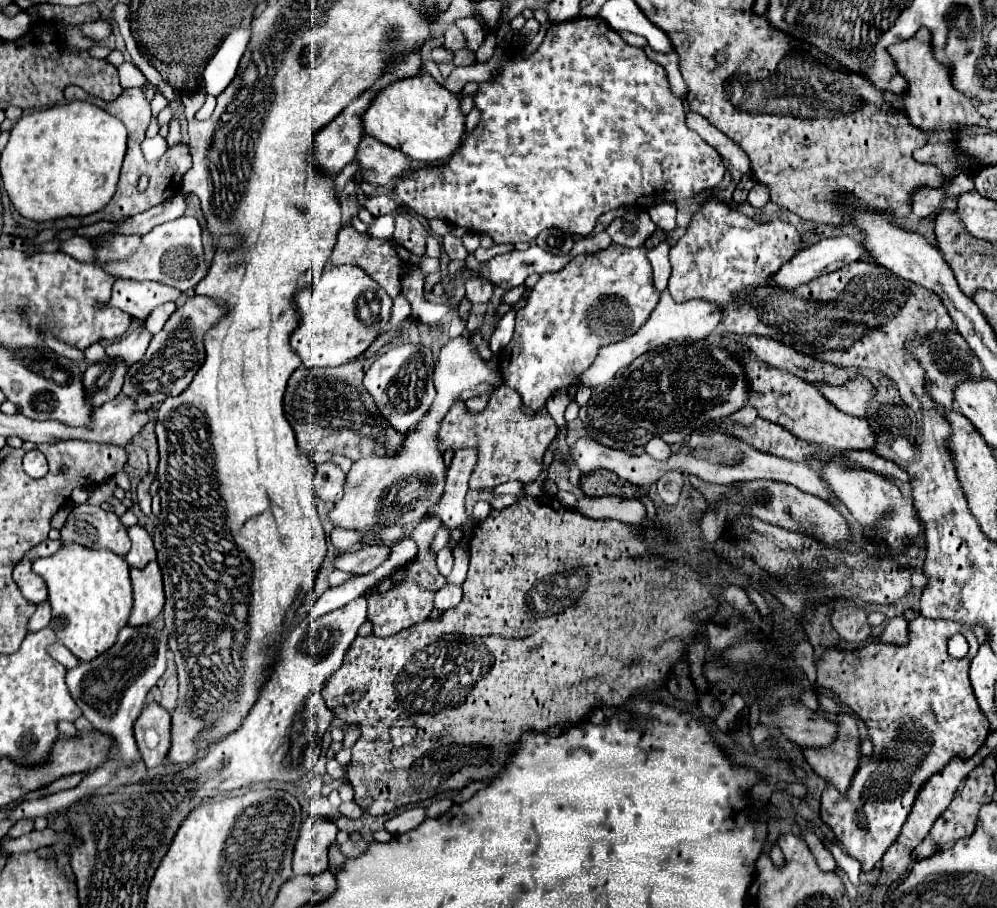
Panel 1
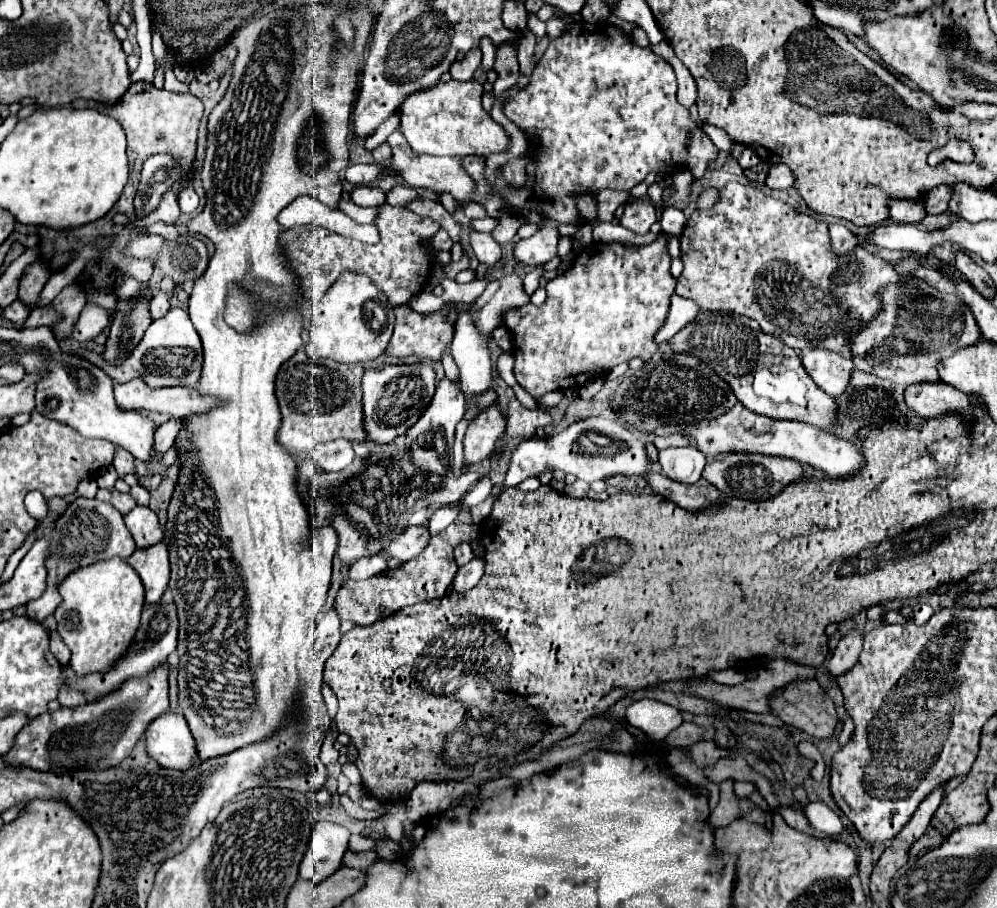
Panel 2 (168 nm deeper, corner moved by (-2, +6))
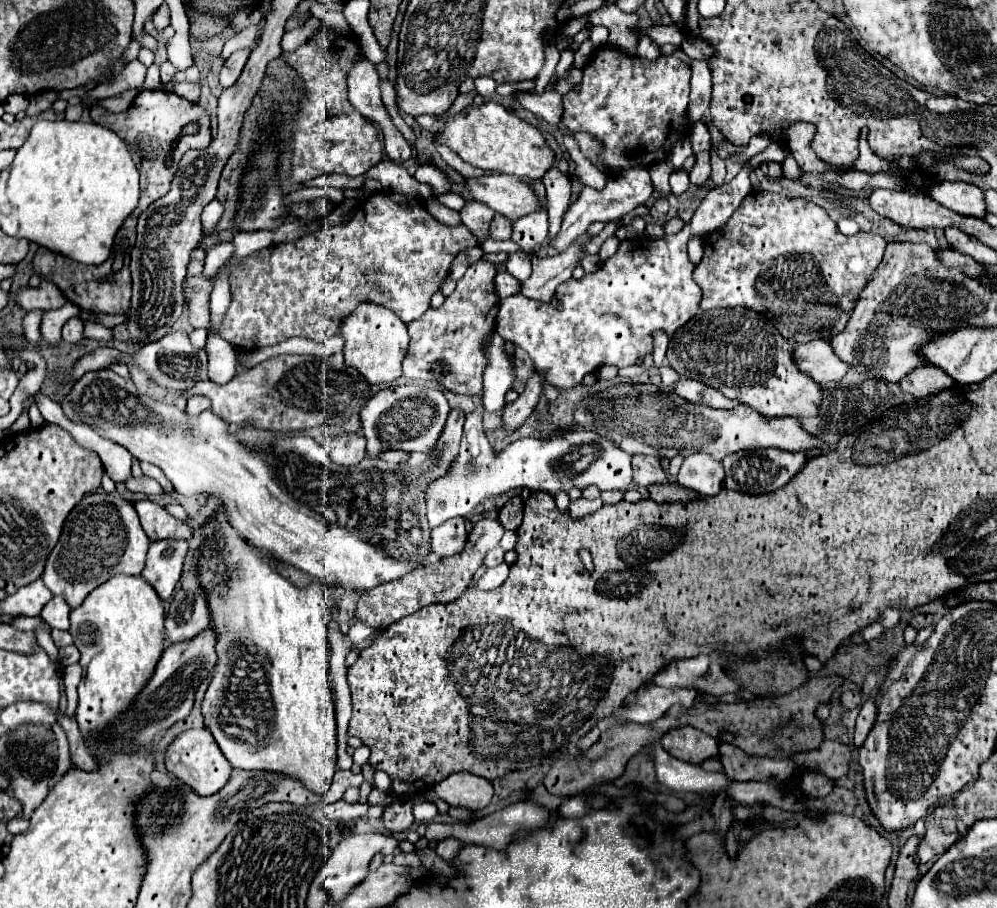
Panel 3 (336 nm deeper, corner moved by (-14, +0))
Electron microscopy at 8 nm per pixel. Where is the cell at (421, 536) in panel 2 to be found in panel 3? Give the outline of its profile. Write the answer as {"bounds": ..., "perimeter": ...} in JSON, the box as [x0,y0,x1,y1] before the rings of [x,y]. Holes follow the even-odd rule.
{"bounds":[430,517,466,557],"perimeter":[[[454,517],[448,519],[446,523],[438,525],[436,529],[432,529],[432,537],[430,537],[430,545],[432,551],[440,557],[448,557],[448,555],[456,555],[458,551],[462,551],[464,541],[466,541],[466,529],[464,529],[464,519],[462,517]]]}

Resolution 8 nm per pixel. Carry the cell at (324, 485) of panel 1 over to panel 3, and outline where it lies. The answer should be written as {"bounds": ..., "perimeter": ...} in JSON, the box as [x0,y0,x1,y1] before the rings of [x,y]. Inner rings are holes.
{"bounds":[322,433,366,467],"perimeter":[[[362,433],[324,437],[322,447],[330,453],[334,463],[344,467],[354,467],[366,457],[366,437]]]}

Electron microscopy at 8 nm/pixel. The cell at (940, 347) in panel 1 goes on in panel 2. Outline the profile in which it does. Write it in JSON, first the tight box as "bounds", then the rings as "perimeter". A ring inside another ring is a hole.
{"bounds":[848,253,980,387],"perimeter":[[[908,253],[908,257],[900,257],[898,261],[892,263],[894,271],[906,279],[906,281],[898,281],[898,283],[888,283],[884,287],[880,287],[880,301],[882,301],[882,309],[880,309],[880,317],[874,321],[870,321],[870,325],[862,325],[862,329],[858,329],[854,341],[848,345],[848,355],[854,361],[854,367],[866,373],[874,373],[880,379],[888,379],[900,387],[906,387],[910,383],[920,383],[920,381],[940,381],[938,377],[938,363],[946,357],[952,355],[954,351],[958,351],[964,345],[972,345],[980,339],[978,333],[978,323],[974,321],[974,315],[970,313],[970,309],[966,309],[966,305],[962,305],[954,293],[954,289],[944,289],[944,293],[936,287],[930,287],[926,281],[922,279],[914,279],[912,271],[916,271],[918,267],[922,267],[922,257]]]}

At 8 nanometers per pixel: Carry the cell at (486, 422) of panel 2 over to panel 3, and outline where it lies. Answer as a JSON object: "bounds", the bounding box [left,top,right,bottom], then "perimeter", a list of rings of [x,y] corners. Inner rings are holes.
{"bounds":[502,371,542,435],"perimeter":[[[534,371],[532,373],[532,379],[526,385],[526,391],[514,403],[506,403],[504,405],[504,411],[502,411],[502,427],[504,427],[504,431],[508,435],[530,417],[530,413],[534,411],[534,407],[538,403],[540,391],[542,391],[542,377]]]}

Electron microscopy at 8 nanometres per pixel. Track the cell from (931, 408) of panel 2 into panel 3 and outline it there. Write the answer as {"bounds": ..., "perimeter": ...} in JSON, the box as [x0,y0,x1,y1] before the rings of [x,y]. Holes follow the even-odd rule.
{"bounds":[900,365,956,399],"perimeter":[[[934,365],[918,367],[918,371],[912,371],[900,383],[900,389],[904,393],[914,395],[916,399],[946,391],[946,389],[954,389],[954,387],[956,387],[954,379],[950,379],[950,375],[946,375],[942,369],[938,369]]]}

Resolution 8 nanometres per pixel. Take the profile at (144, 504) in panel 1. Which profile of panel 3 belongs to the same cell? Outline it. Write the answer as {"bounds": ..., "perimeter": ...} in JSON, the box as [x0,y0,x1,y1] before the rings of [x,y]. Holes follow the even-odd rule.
{"bounds":[186,397,208,417],"perimeter":[[[190,397],[188,407],[186,407],[186,413],[188,413],[190,417],[198,417],[204,409],[208,409],[206,397]]]}

